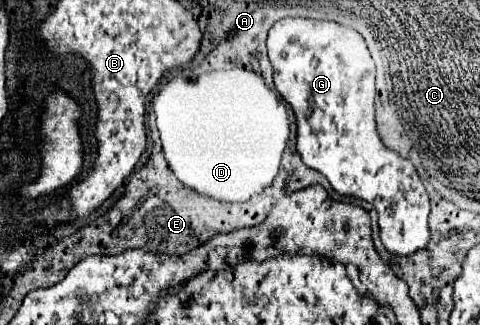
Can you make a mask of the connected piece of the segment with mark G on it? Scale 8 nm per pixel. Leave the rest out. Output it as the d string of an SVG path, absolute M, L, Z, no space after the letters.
M284 18L268 32L268 58L274 68L274 86L292 106L298 126L298 154L302 162L322 172L338 194L356 196L376 206L380 216L380 240L384 248L398 256L414 254L430 242L428 214L430 200L416 168L410 160L388 150L378 138L374 120L374 60L364 38L346 26L310 18Z

